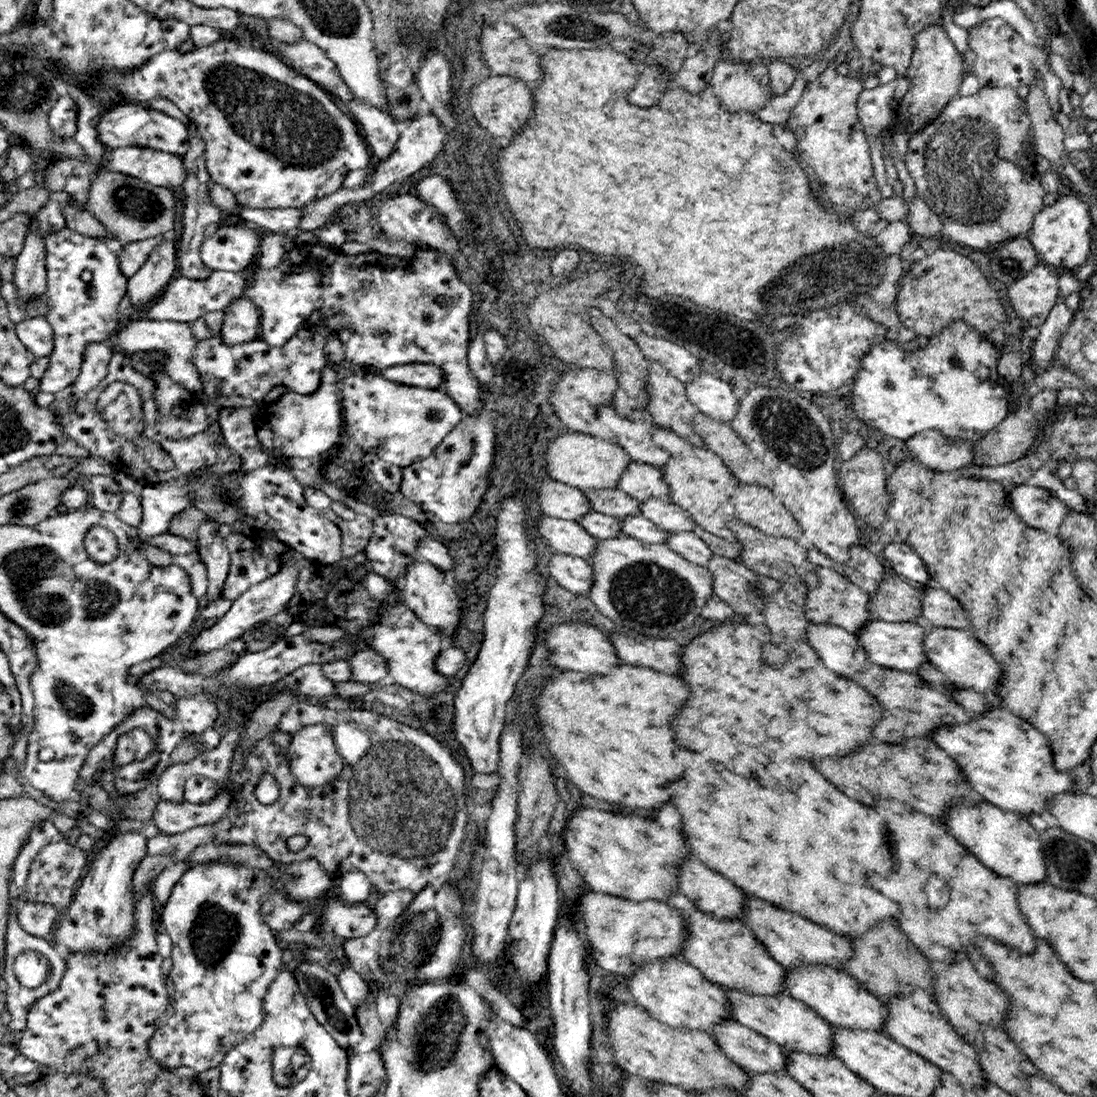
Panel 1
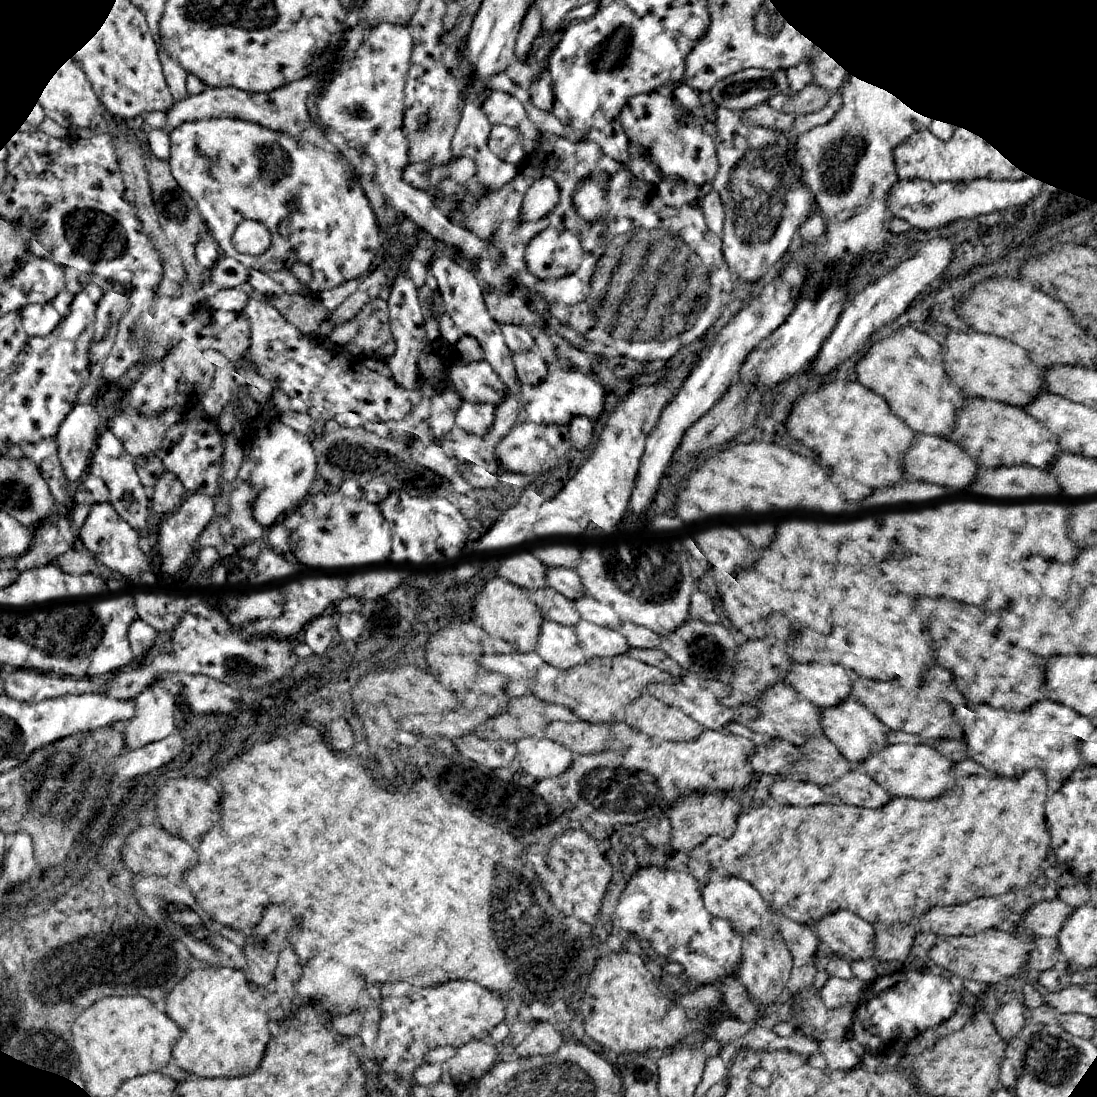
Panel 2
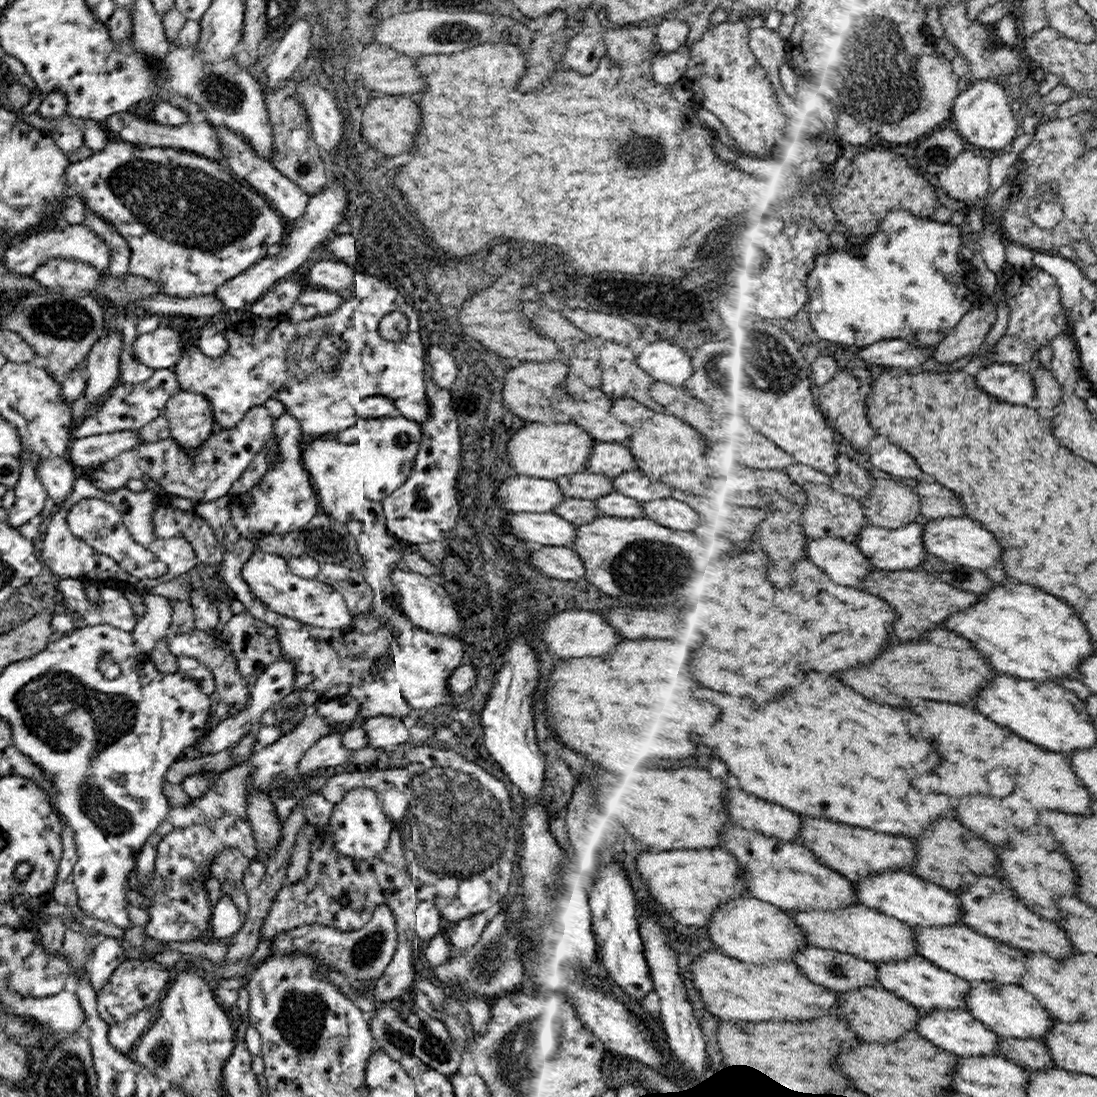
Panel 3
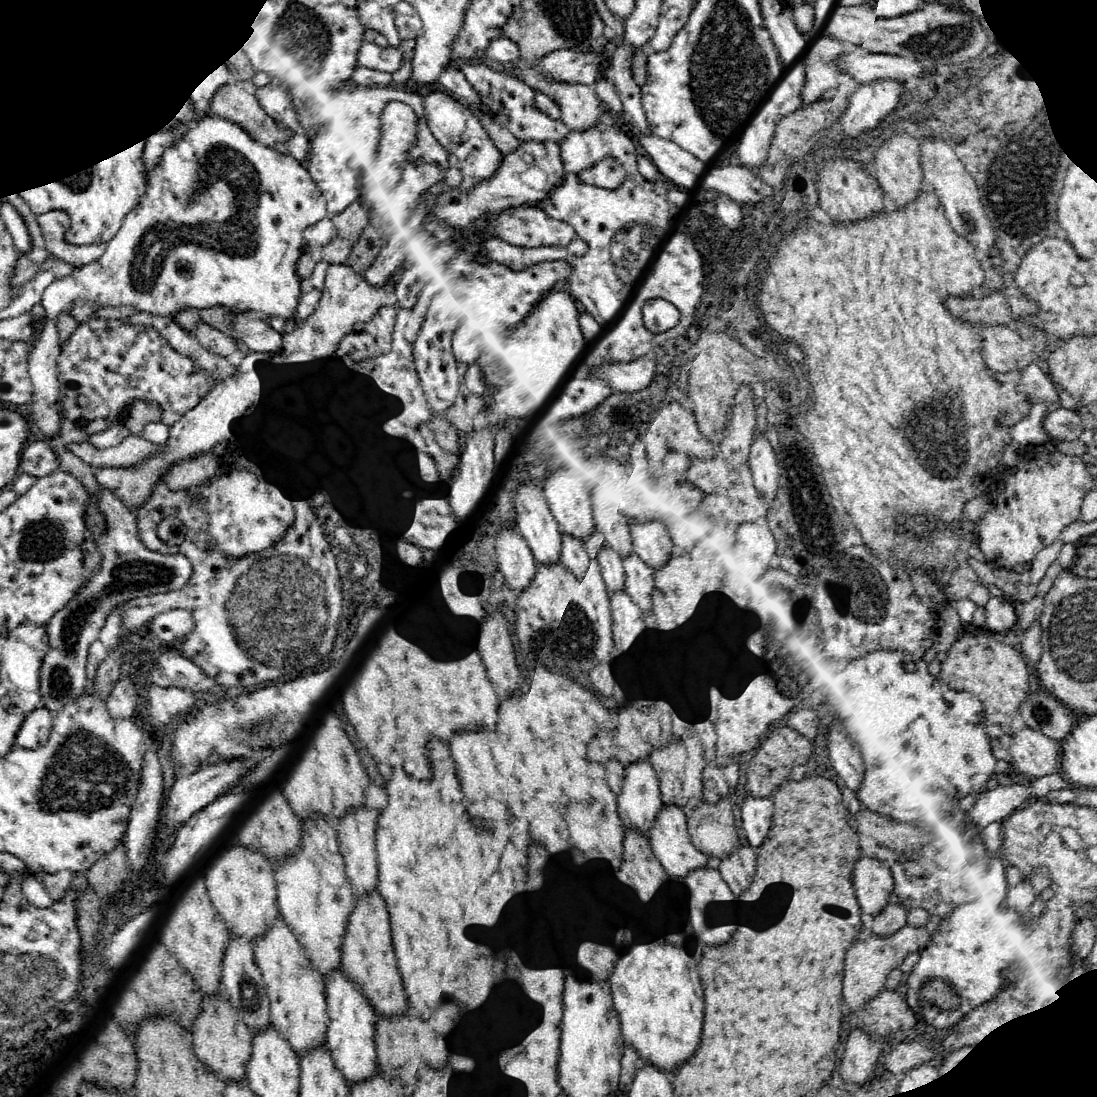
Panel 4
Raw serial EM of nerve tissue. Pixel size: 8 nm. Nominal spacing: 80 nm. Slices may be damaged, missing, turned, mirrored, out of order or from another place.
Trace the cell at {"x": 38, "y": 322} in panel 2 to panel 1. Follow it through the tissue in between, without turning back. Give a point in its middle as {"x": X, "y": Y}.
{"x": 36, "y": 335}

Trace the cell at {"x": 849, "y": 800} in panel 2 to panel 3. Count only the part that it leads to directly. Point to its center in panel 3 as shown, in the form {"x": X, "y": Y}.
{"x": 937, "y": 503}

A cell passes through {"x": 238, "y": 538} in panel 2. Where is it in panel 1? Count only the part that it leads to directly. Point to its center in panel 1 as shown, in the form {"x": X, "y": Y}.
{"x": 235, "y": 377}

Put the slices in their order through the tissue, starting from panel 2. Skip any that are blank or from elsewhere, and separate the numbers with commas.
2, 1, 3, 4

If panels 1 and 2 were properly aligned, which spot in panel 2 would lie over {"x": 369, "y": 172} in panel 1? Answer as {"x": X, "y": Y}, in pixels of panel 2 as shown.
{"x": 136, "y": 650}

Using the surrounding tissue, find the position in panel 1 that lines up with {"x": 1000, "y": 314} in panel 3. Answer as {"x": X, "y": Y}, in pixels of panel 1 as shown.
{"x": 1033, "y": 435}

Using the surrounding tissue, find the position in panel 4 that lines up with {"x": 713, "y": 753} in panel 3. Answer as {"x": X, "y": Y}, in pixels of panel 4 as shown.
{"x": 394, "y": 799}

